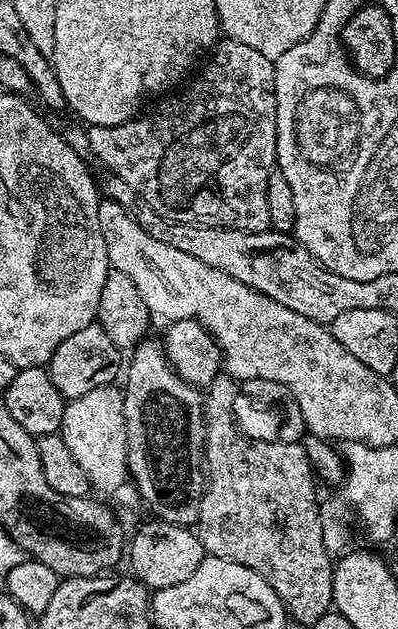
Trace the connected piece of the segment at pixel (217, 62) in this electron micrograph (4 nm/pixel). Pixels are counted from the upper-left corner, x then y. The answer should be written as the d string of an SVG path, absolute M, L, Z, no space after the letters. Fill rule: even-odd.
M224 39L214 49L213 55L206 61L206 64L207 69L199 77L196 75L182 89L184 92L180 96L171 94L160 99L158 101L160 104L148 116L139 114L136 115L134 120L126 120L123 124L118 124L112 128L109 126L88 127L86 129L87 144L91 147L92 154L108 168L106 171L110 175L119 176L124 182L129 182L129 186L133 186L133 190L145 203L153 206L153 210L157 210L157 214L161 214L166 220L172 220L174 224L204 224L210 228L236 228L242 232L268 231L271 228L271 219L269 218L269 206L267 205L267 175L273 171L273 165L275 164L274 63L265 54L261 54L261 50L253 50L251 46L245 46L236 40Z

